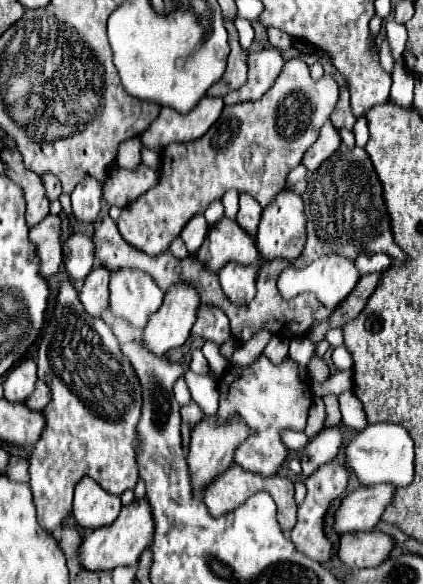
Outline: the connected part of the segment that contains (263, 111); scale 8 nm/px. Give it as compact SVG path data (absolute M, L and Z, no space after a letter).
M290 59L262 99L224 107L220 119L200 139L164 147L160 179L132 207L122 209L116 221L120 235L134 249L156 257L170 247L194 215L204 213L228 189L250 193L266 207L276 193L286 189L288 171L318 139L318 131L328 121L336 101L338 85L330 75L314 81L306 61Z

